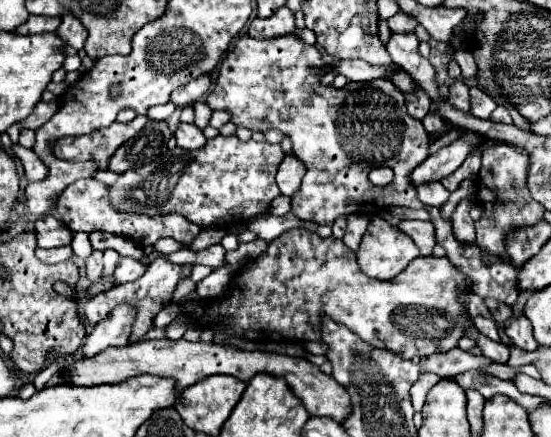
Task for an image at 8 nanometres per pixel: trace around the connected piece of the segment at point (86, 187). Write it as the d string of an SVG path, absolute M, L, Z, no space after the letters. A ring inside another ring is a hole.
M79 179L75 183L71 183L61 195L59 201L55 205L61 221L71 229L71 231L107 231L107 233L115 233L115 235L123 235L133 239L137 245L147 247L153 245L157 239L161 237L173 237L181 243L191 243L197 233L201 231L197 225L191 225L185 217L179 217L175 213L169 215L137 215L137 213L127 213L127 211L117 211L115 205L109 201L109 187L97 179Z

